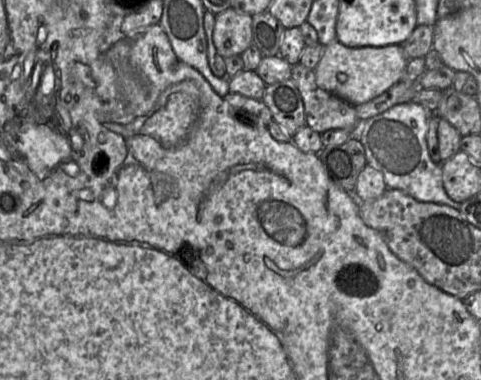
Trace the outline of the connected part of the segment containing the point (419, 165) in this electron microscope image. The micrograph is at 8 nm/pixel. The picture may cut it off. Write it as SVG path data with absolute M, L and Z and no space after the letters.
M414 101L400 103L365 121L359 119L356 127L348 131L352 133L352 137L359 139L363 144L367 164L384 174L387 188L400 189L422 202L445 204L459 210L460 203L452 200L444 189L441 164L435 163L428 151L427 131L429 119L433 113Z

